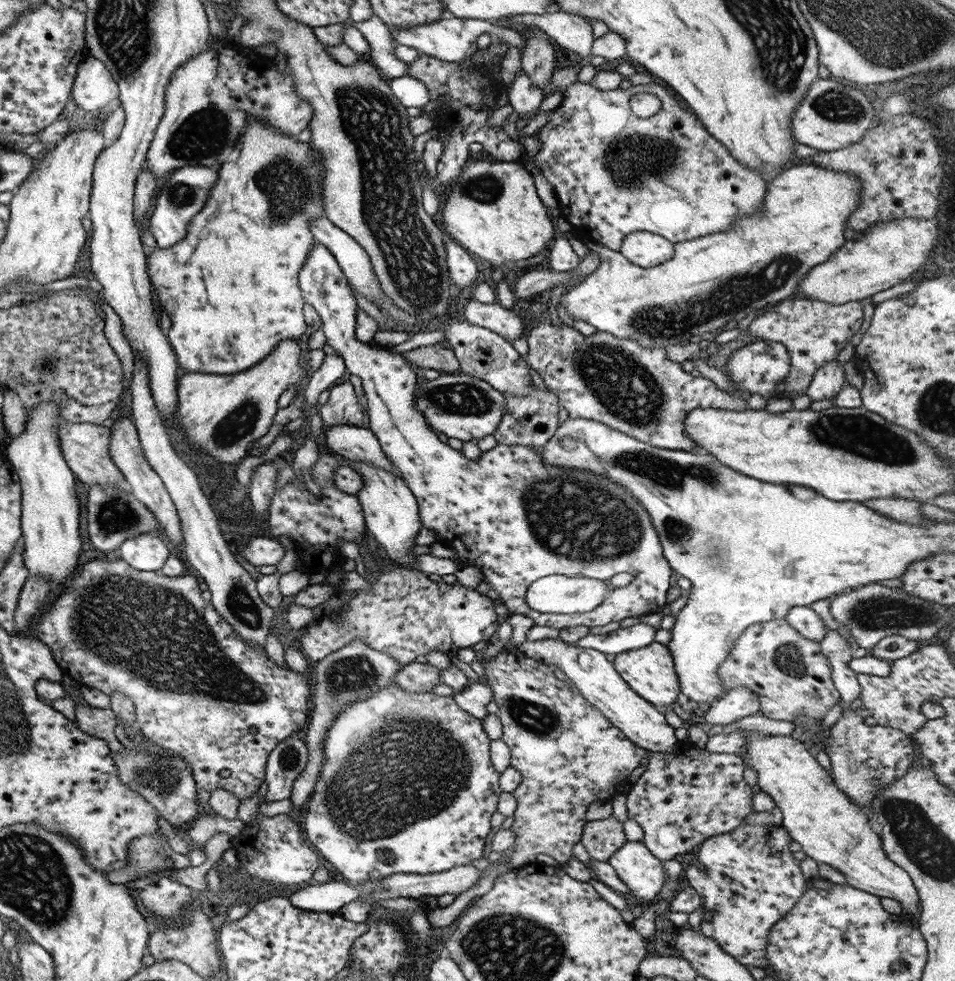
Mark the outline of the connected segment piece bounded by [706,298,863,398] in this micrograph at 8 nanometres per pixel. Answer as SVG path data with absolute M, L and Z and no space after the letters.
M784 299L773 310L753 318L743 335L721 344L721 349L706 359L707 364L724 372L722 368L726 365L727 357L730 357L734 350L749 343L749 336L755 336L757 340L780 342L787 349L790 367L788 375L775 387L775 396L785 398L790 395L790 392L804 392L811 383L813 373L824 362L835 360L838 352L859 330L863 314L861 307L859 301L847 301L843 304L832 305L811 299Z

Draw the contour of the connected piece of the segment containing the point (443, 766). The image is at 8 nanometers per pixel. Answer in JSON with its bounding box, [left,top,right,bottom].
[301,678,501,884]

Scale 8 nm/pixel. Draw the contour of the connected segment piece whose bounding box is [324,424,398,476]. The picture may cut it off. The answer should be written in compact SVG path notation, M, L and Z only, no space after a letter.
M329 425L324 436L325 448L342 461L363 461L398 476L380 449L379 441L366 426Z

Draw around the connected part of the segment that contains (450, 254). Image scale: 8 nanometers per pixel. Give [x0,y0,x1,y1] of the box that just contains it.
[444,236,478,290]

